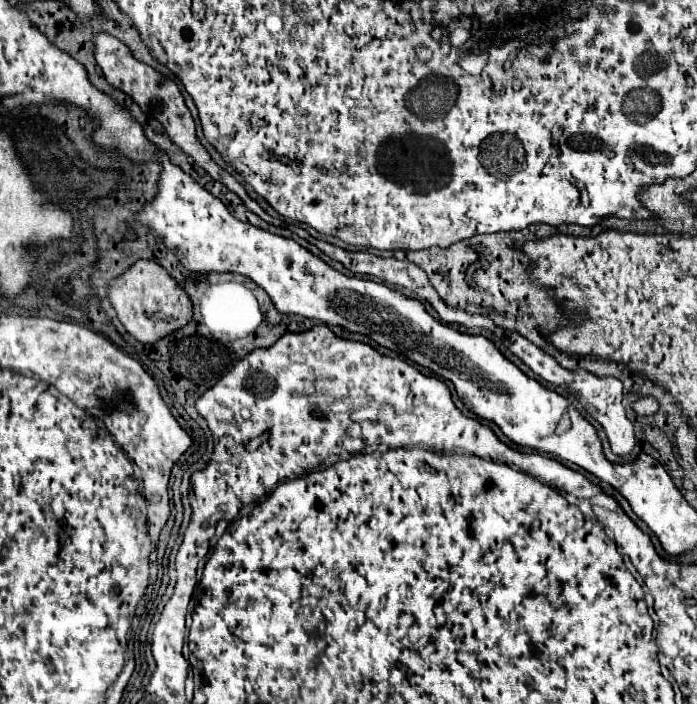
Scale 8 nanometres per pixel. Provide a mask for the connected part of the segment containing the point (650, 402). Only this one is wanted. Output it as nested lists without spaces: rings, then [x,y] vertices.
[[[640,397],[634,405],[632,405],[636,415],[654,415],[658,411],[658,401],[654,397]]]

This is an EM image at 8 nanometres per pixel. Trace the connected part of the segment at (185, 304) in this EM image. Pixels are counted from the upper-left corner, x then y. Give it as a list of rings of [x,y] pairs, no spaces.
[[[136,261],[108,287],[108,297],[126,331],[140,343],[156,343],[192,321],[192,301],[186,291],[156,261]]]

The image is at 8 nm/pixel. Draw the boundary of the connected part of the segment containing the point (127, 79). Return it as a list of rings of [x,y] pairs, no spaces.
[[[100,33],[100,35],[94,37],[94,43],[96,43],[96,61],[98,61],[98,65],[102,67],[106,81],[108,81],[112,87],[116,87],[116,89],[120,89],[122,93],[126,93],[128,97],[132,97],[132,99],[138,103],[138,107],[140,107],[148,117],[160,121],[160,123],[164,125],[168,137],[172,139],[172,143],[176,143],[184,153],[188,153],[190,157],[194,157],[194,161],[196,161],[202,169],[206,169],[206,173],[208,173],[212,179],[218,179],[218,181],[224,183],[230,191],[234,191],[234,193],[246,203],[246,207],[248,207],[250,211],[254,211],[254,213],[256,213],[258,217],[262,217],[266,223],[278,227],[286,227],[286,222],[281,221],[280,218],[268,215],[268,213],[260,207],[260,203],[258,203],[256,199],[252,199],[252,197],[246,193],[246,189],[244,189],[226,169],[222,169],[220,165],[216,165],[216,163],[212,161],[212,157],[208,155],[208,151],[202,147],[202,143],[200,143],[198,137],[196,137],[194,119],[192,119],[192,115],[190,115],[190,111],[188,111],[188,107],[186,107],[186,103],[184,103],[184,97],[182,97],[182,93],[180,93],[180,87],[178,87],[178,83],[176,83],[174,79],[168,79],[168,77],[164,77],[162,73],[158,73],[154,67],[150,67],[150,65],[146,65],[146,63],[142,63],[142,61],[136,61],[136,59],[132,57],[130,49],[128,49],[122,41],[118,41],[116,37],[112,37],[112,35]]]

